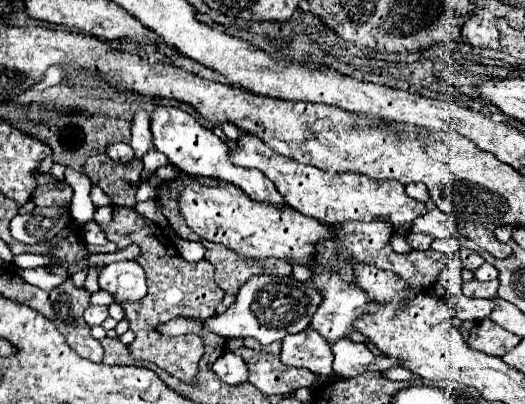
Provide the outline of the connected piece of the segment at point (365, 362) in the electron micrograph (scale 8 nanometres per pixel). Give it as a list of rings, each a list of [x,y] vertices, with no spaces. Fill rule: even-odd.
[[[343,338],[331,346],[335,354],[335,374],[343,378],[353,378],[365,370],[389,370],[401,366],[401,362],[389,356],[375,356],[365,344]]]

